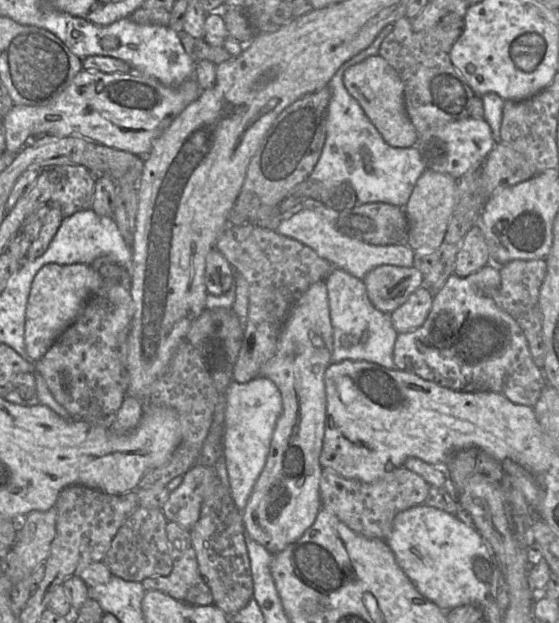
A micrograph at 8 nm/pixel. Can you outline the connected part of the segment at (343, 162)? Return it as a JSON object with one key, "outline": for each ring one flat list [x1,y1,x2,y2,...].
{"outline":[[393,25,384,27,372,44,346,61,329,82,331,97,328,105,326,140,321,156,309,176,309,179,325,185,350,185,356,192,357,205,386,203,404,207,419,178,426,171,417,147,398,148,389,145,343,83,345,70,369,56,378,55,382,41,392,28]]}

